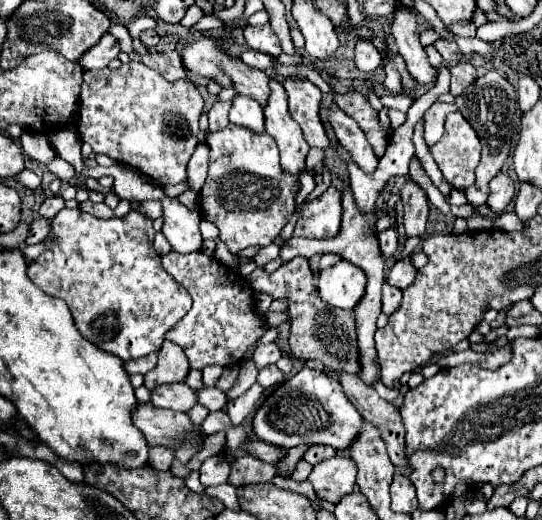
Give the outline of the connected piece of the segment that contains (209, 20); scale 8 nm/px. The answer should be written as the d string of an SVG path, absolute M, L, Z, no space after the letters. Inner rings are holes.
M204 16L195 25L190 28L193 34L200 32L201 28L217 29L223 26L223 21L215 16Z

